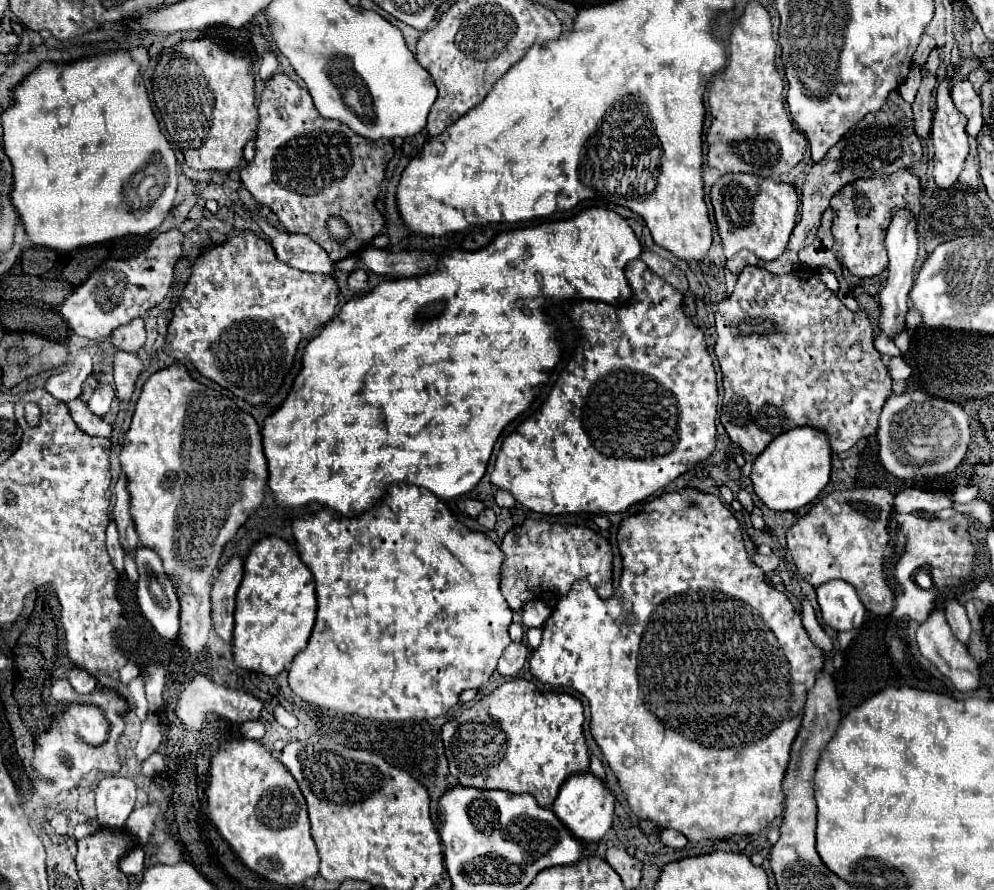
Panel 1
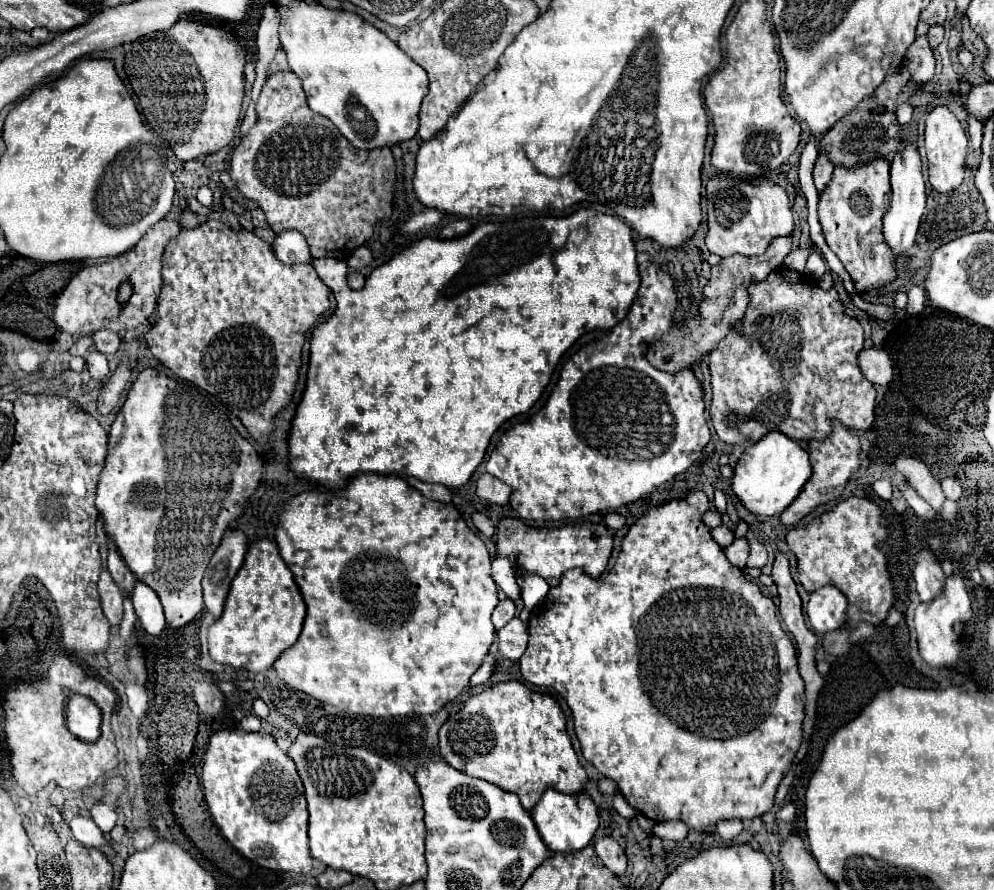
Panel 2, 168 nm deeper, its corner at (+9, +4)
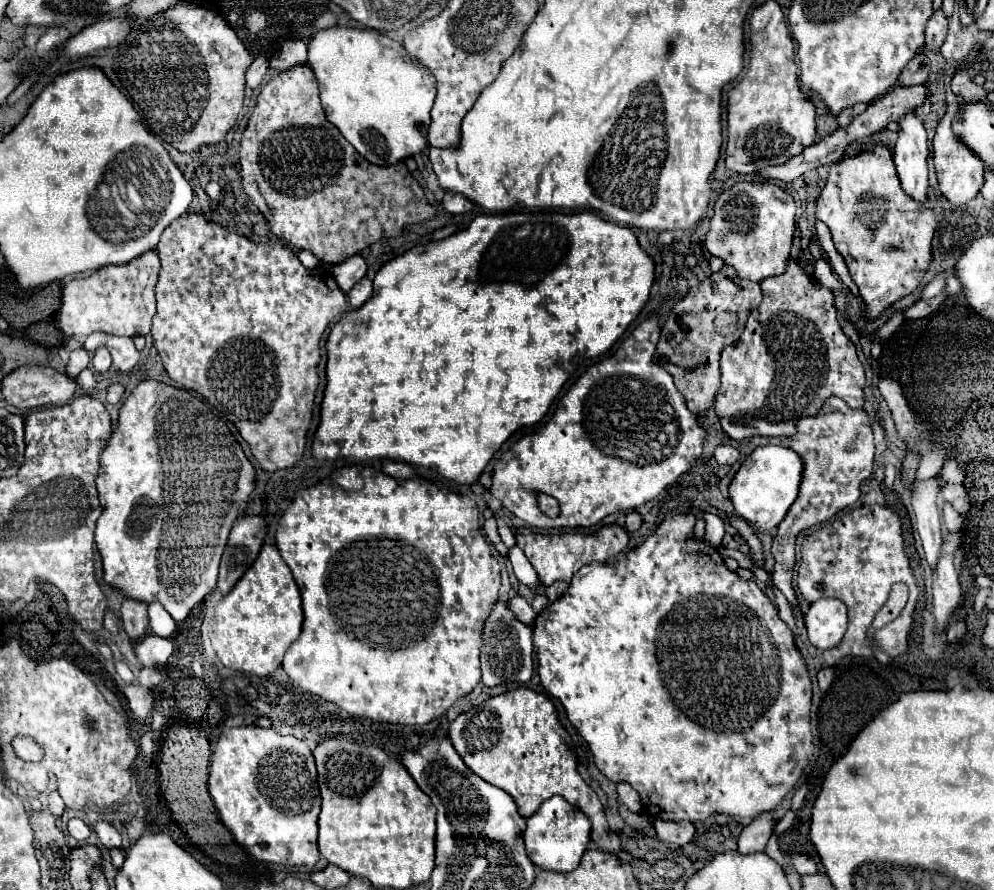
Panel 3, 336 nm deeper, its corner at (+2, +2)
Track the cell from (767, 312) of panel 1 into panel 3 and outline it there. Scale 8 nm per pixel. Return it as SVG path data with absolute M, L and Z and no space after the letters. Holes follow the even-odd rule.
M799 268L799 282L795 278L795 272L787 272L787 282L781 282L781 280L763 280L761 282L761 288L763 288L763 306L759 306L755 312L751 312L749 320L747 320L747 326L739 338L739 342L735 342L733 346L727 346L723 348L721 352L721 388L715 396L715 412L719 416L719 422L721 422L721 428L725 430L725 434L733 440L743 440L743 438L753 438L753 436L769 436L769 438L789 438L797 432L797 420L803 418L803 416L817 416L819 410L823 408L823 404L831 398L831 396L837 396L841 400L847 402L849 408L863 408L865 406L865 370L863 370L863 364L859 362L859 356L857 356L857 350L853 346L853 342L845 336L845 332L841 330L839 322L837 322L837 310L835 310L835 296L829 288L821 286L813 276L805 274L801 268Z

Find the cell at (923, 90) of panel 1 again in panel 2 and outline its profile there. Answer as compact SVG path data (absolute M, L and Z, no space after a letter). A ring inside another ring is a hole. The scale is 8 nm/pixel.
M918 36L906 52L906 68L912 74L914 82L928 82L934 76L934 52L928 44L928 36Z

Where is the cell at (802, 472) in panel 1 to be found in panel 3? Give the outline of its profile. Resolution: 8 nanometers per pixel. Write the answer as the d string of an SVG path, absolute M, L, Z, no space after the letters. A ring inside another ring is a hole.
M759 446L751 452L751 456L741 464L739 472L735 474L729 496L739 516L749 520L753 528L763 532L773 530L787 514L791 504L799 496L799 484L803 480L803 460L797 452L785 446Z

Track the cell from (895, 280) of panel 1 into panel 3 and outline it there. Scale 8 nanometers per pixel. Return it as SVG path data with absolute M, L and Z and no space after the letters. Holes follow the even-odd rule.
M907 114L899 124L901 124L901 130L893 152L899 182L905 194L923 206L927 202L927 188L929 188L927 132L915 114Z

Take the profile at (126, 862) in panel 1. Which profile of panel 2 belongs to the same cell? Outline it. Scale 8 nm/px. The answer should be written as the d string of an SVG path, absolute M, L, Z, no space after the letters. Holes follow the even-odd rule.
M74 816L70 820L70 830L72 830L72 836L76 842L84 844L84 846L90 846L90 848L96 848L108 856L114 856L114 850L112 850L112 844L104 838L102 830L94 824L92 818L84 818L84 816Z

